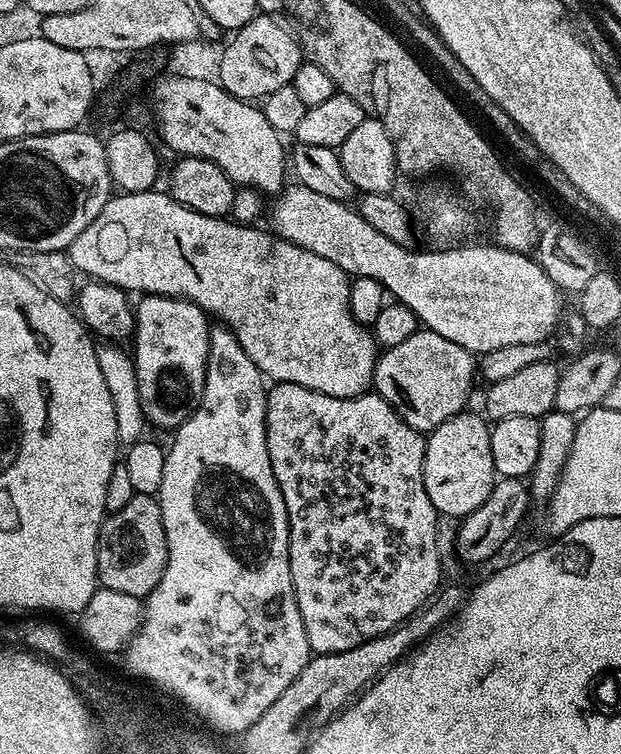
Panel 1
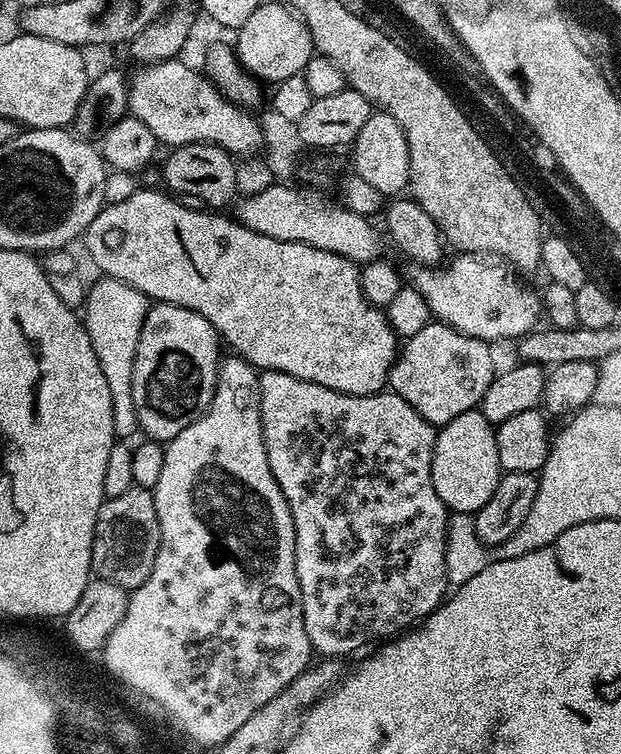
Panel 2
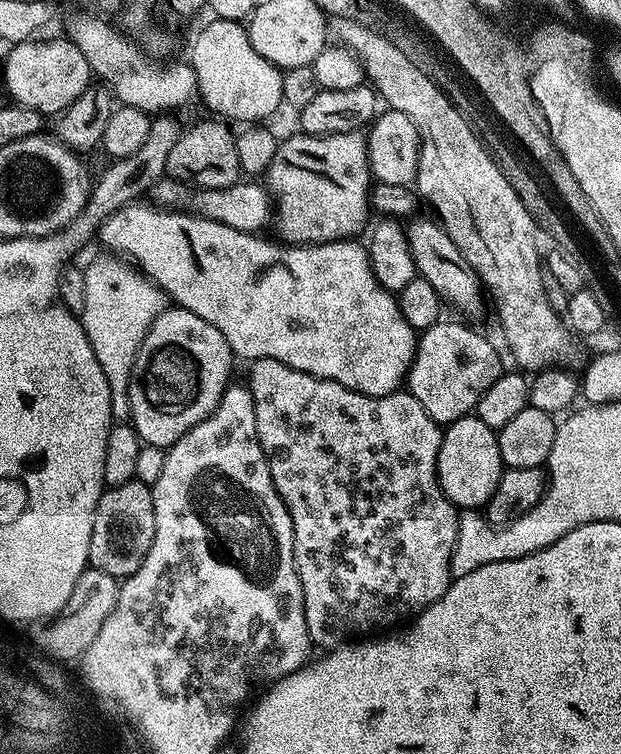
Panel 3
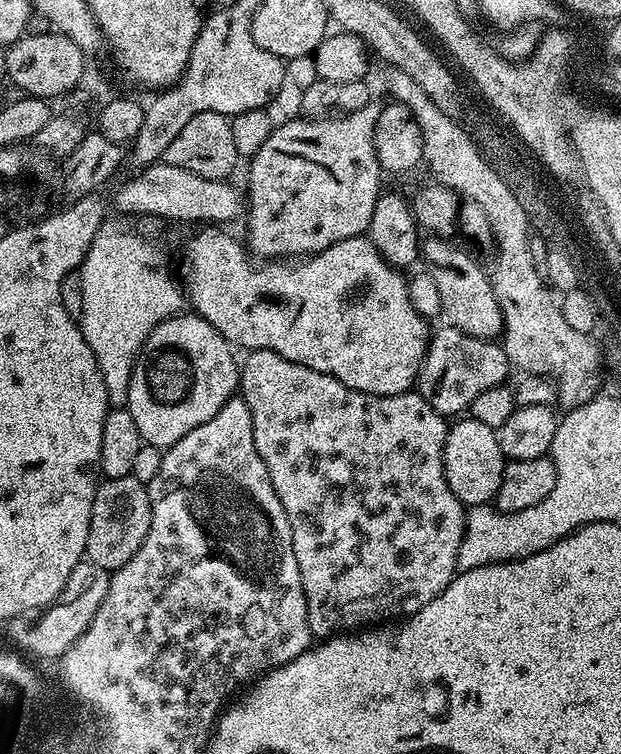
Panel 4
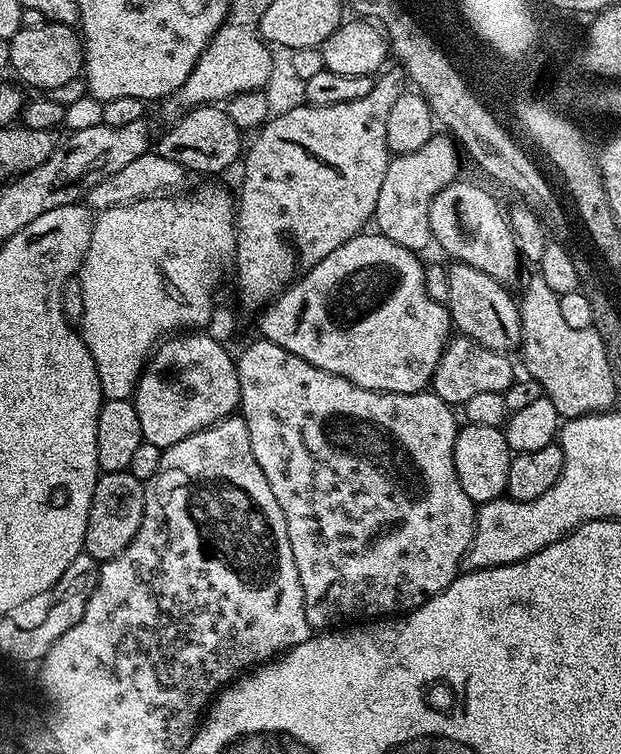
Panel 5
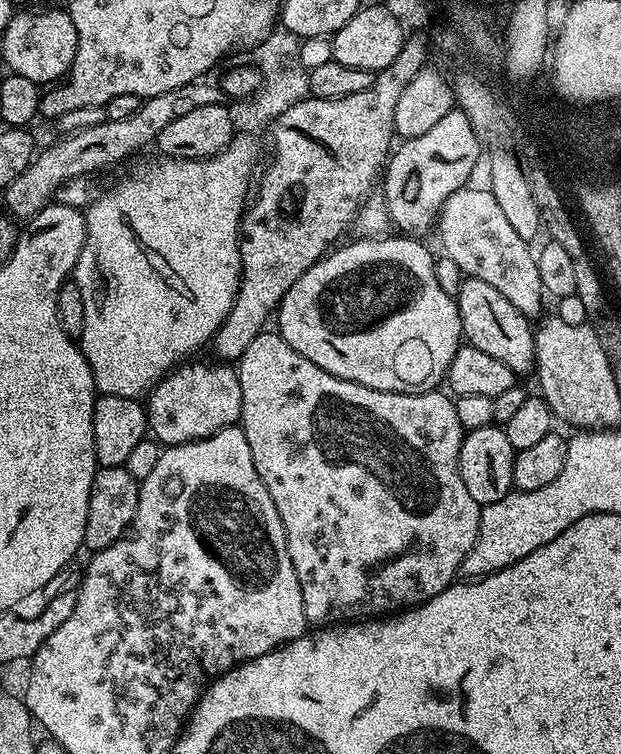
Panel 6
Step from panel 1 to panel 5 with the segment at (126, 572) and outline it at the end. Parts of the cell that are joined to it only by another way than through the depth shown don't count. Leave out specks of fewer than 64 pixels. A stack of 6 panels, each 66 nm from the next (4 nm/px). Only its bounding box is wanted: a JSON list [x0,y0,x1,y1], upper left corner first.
[84,472,145,562]

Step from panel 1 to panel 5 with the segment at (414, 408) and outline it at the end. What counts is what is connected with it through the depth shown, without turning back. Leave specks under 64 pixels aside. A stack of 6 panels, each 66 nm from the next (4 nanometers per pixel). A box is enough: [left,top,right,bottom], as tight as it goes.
[430,334,518,406]

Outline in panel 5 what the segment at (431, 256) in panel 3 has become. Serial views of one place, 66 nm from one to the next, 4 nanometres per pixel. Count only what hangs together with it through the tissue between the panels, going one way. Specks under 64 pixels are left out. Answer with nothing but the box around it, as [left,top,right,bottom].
[444,263,521,354]

